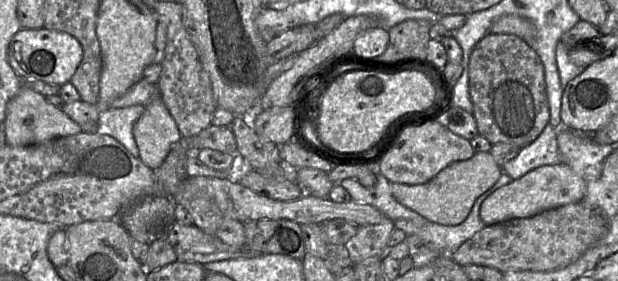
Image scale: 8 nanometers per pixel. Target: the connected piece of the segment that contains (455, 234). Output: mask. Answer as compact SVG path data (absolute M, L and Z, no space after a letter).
M502 172L496 184L477 198L468 217L459 225L441 225L429 220L423 224L416 224L407 219L398 219L394 221L395 227L403 230L408 236L420 236L424 246L429 249L450 255L486 226L480 216L480 207L483 201L495 190L512 181L512 177Z

